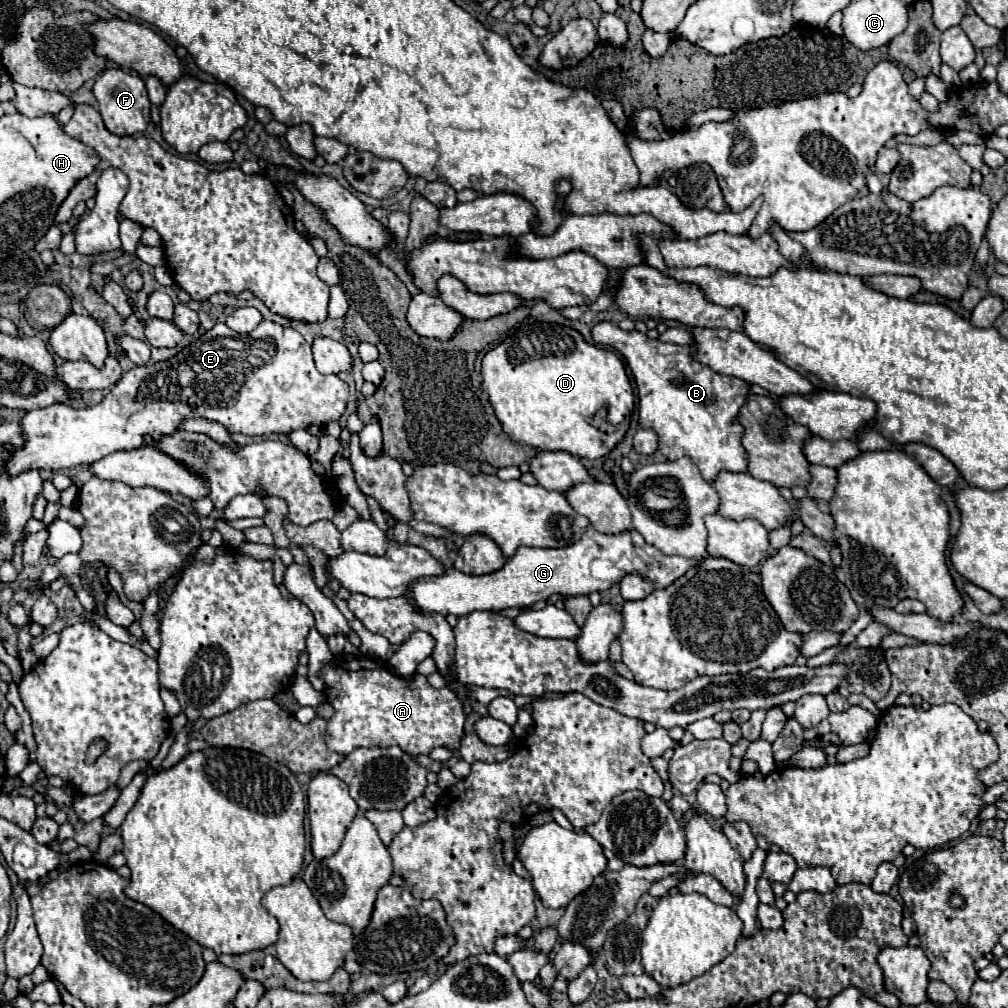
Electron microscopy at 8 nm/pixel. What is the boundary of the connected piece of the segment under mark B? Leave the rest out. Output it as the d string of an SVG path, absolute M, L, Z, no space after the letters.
M601 321L593 327L593 339L595 343L617 349L633 369L639 395L639 425L657 433L659 451L669 461L681 457L693 459L707 483L713 483L719 471L747 471L749 455L741 443L745 429L737 423L739 409L751 395L747 381L715 373L711 367L699 363L687 345L679 347L649 339L639 331L623 331L609 321Z

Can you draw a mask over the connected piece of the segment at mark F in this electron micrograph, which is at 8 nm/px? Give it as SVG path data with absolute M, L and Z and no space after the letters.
M107 69L103 75L97 77L93 85L93 95L99 103L99 113L105 121L105 127L115 135L133 135L147 129L147 123L151 121L151 101L147 97L145 83L139 75L131 75L123 69Z

